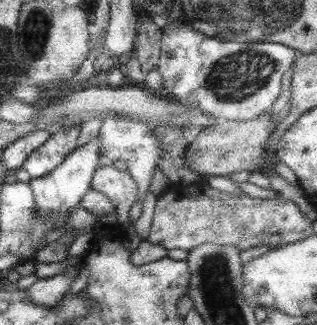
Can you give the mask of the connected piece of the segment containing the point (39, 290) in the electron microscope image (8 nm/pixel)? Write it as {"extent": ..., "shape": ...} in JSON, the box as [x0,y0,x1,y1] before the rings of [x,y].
{"extent":[23,267,77,308],"shape":[[[74,267],[73,270],[62,271],[50,278],[38,278],[32,285],[25,288],[23,293],[30,303],[52,308],[66,292],[68,293],[68,288],[71,281],[75,279],[77,272],[77,267]]]}

